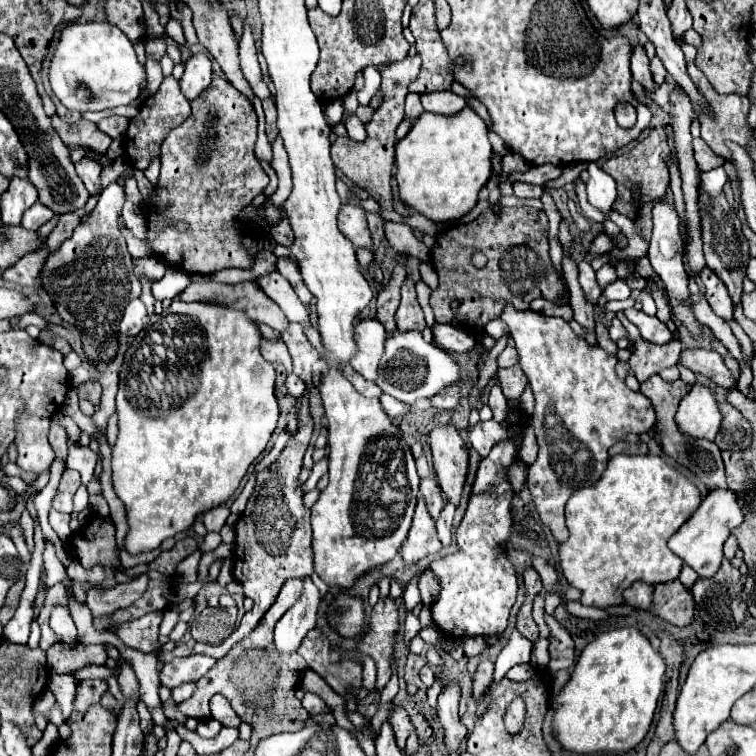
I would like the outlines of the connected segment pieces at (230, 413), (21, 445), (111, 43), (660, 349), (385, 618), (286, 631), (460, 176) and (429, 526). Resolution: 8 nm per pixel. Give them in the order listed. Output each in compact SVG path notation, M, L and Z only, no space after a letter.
M176 296L160 315L152 315L146 319L146 327L134 337L130 343L128 351L124 353L124 365L120 373L120 389L116 395L116 413L118 413L118 441L112 449L112 483L116 495L124 501L126 505L126 515L128 515L128 525L130 531L126 535L126 551L136 555L144 551L156 549L164 539L174 537L176 533L186 531L192 527L194 519L224 503L230 499L242 477L246 475L248 467L252 461L266 449L278 421L278 403L274 397L274 367L270 361L266 361L260 353L260 341L262 333L254 321L248 319L244 311L234 311L232 307L218 305L218 303L184 303L180 297Z
M22 415L18 421L16 447L18 447L18 467L42 475L50 469L54 461L54 449L48 441L50 419Z
M70 23L60 33L60 43L50 63L50 85L62 105L74 111L104 111L130 105L146 81L130 39L112 23Z
M638 339L634 345L634 353L628 361L616 365L616 373L625 379L628 371L633 371L636 379L644 383L650 375L658 373L664 367L674 367L680 359L680 343L670 341L666 345L654 345L644 339Z
M380 597L378 603L372 609L370 617L370 631L362 637L358 649L368 653L376 661L377 676L375 689L381 692L392 676L390 659L394 653L392 639L394 631L398 627L398 607L394 605L394 599Z
M310 577L304 581L302 597L288 609L288 613L276 625L276 651L280 655L290 655L298 651L302 639L316 623L316 609L320 603L320 593Z
M466 107L456 115L424 111L408 135L396 143L400 199L436 223L460 219L474 209L480 189L490 181L492 159L488 127L472 109Z
M418 497L412 527L408 531L408 537L406 537L406 543L402 545L400 555L406 563L416 563L426 555L438 553L440 549L442 549L442 543L436 533L436 521L426 511L426 501Z

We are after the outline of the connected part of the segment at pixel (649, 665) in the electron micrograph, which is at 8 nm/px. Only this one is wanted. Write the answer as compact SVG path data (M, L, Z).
M624 627L588 643L562 693L556 697L554 733L564 749L576 753L628 751L648 733L666 683L664 657L636 629Z

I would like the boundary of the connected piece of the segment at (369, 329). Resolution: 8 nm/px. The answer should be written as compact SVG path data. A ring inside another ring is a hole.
M366 319L354 325L354 339L358 345L358 353L352 357L350 365L356 373L364 379L374 381L378 379L378 363L382 359L384 343L386 343L386 329L376 319Z

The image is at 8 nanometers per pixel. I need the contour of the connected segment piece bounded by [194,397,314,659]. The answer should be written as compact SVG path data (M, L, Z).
M306 397L302 399L302 405L300 405L300 411L298 411L298 415L300 415L300 429L298 429L298 433L288 441L288 445L284 447L284 451L280 453L280 457L276 459L278 463L278 471L274 471L274 473L270 473L268 469L264 469L264 471L260 471L260 475L258 475L258 481L256 481L256 487L254 487L254 495L252 495L252 501L254 501L254 507L250 505L250 501L248 501L248 505L246 505L246 509L244 509L244 513L240 515L240 519L238 519L238 523L236 523L236 543L234 543L234 555L232 555L232 561L234 561L234 569L232 569L232 573L234 573L234 577L236 577L236 581L240 581L242 585L244 585L244 595L246 597L250 597L250 599L254 599L254 607L252 607L252 611L248 611L244 617L242 617L242 623L240 623L240 627L222 643L222 645L216 645L216 647L212 647L212 645L204 645L204 643L196 643L196 647L194 647L194 653L206 653L206 655L210 655L210 657L214 657L214 659L220 659L220 657L226 657L226 653L236 645L236 643L240 643L246 635L250 635L250 631L254 631L254 627L258 625L258 621L264 617L264 613L270 609L270 605L274 603L274 599L276 599L276 595L278 595L278 591L280 591L280 587L284 585L284 581L288 579L288 577L306 577L306 575L312 575L314 573L314 555L312 555L312 527L310 527L310 511L302 505L302 489L300 489L300 485L298 485L298 473L300 473L300 469L302 469L302 457L304 457L304 453L306 453L306 447L308 447L308 441L310 441L310 437L312 437L312 431L314 431L314 423L312 423L312 417L310 417L310 413L308 413L308 401L306 401Z

